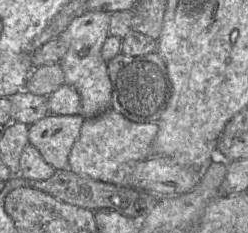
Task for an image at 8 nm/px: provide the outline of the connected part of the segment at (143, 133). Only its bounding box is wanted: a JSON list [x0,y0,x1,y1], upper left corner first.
[68,108,158,186]

